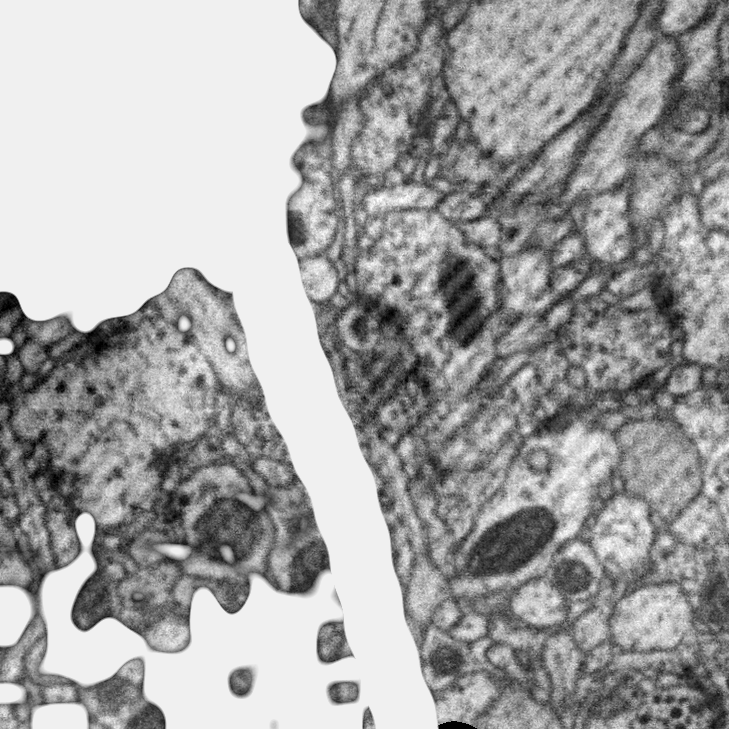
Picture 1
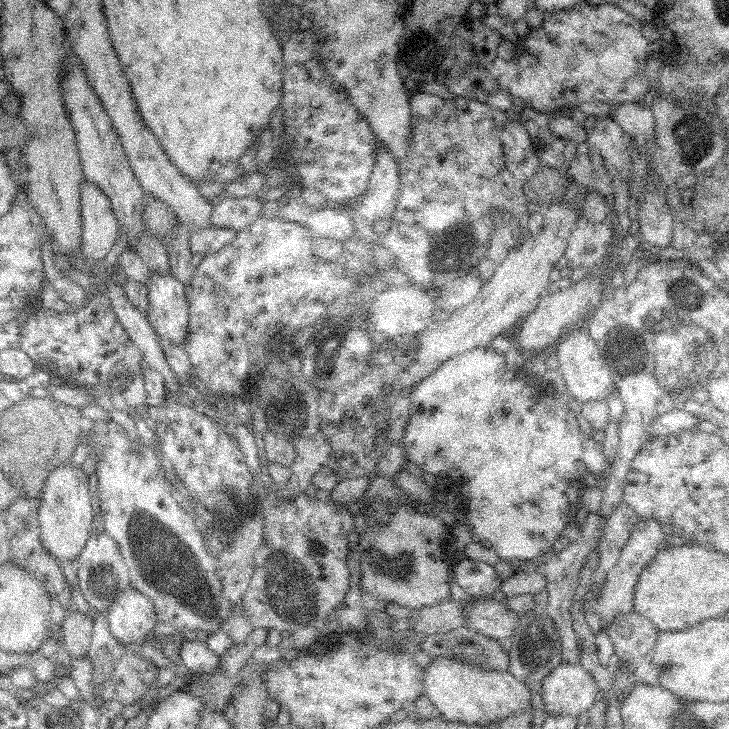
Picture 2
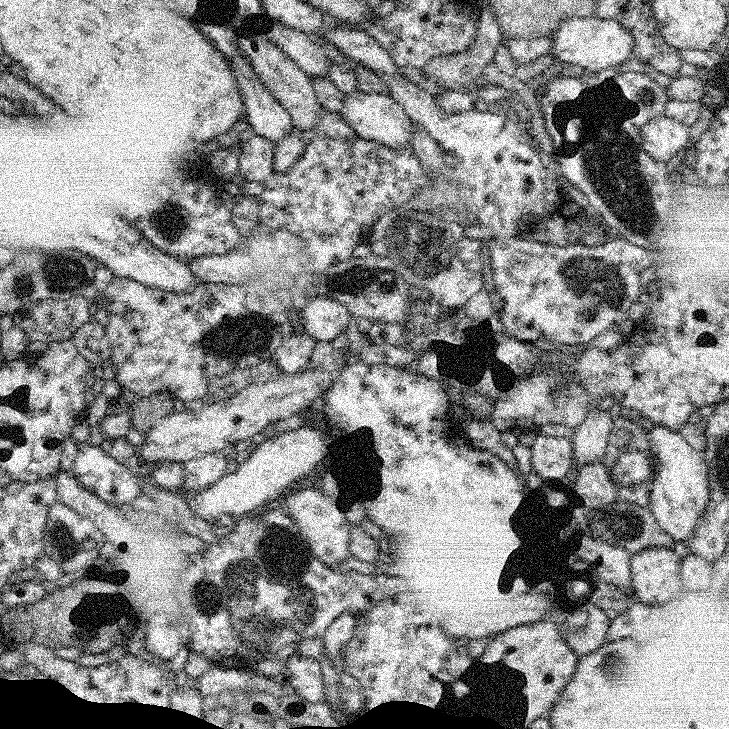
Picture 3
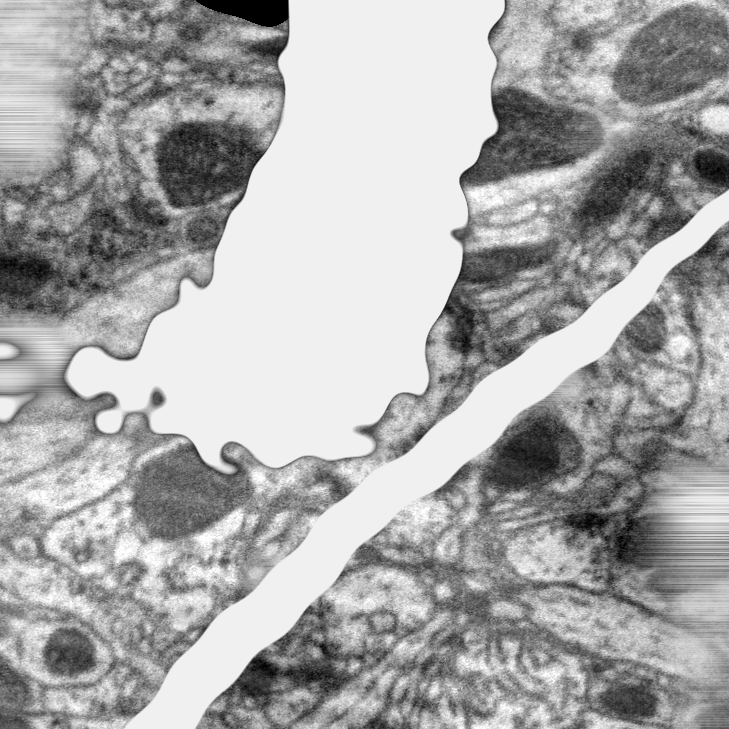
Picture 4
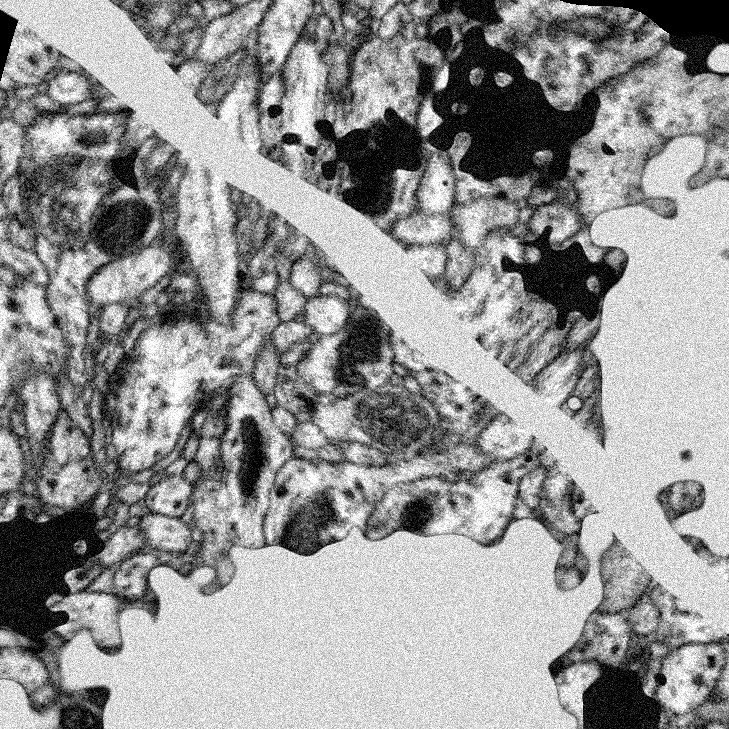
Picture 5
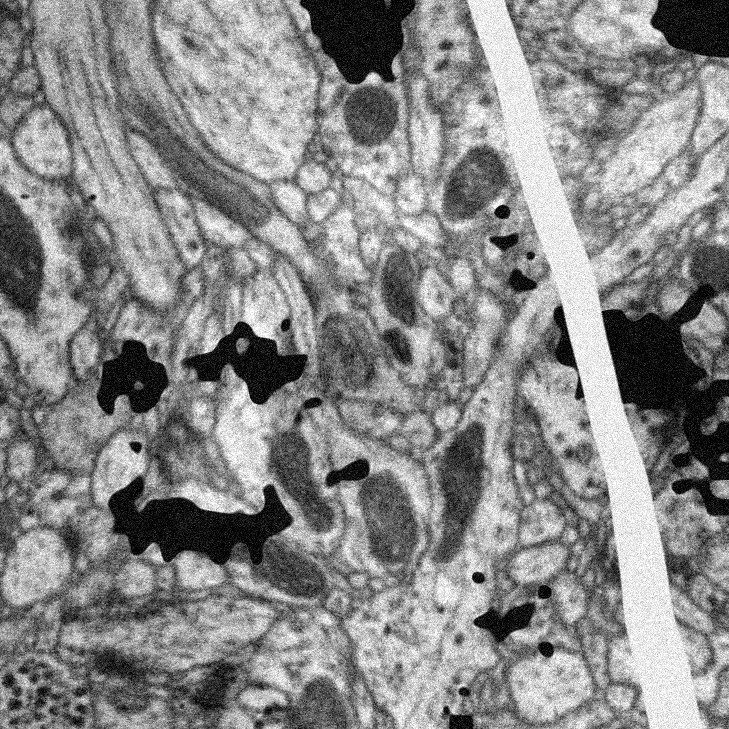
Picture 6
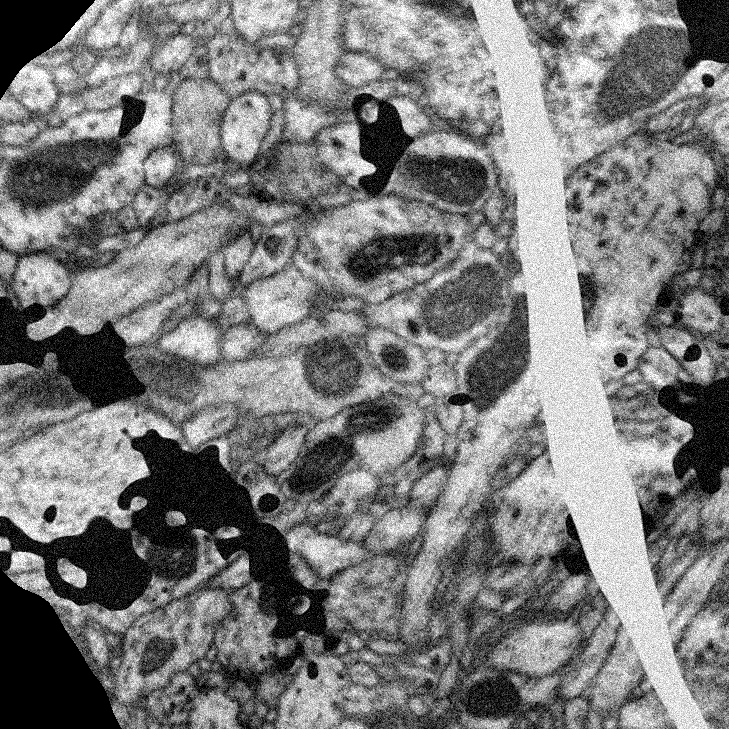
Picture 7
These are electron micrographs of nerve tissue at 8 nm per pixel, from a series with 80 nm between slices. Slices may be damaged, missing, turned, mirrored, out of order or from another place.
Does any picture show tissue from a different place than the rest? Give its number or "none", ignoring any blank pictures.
4

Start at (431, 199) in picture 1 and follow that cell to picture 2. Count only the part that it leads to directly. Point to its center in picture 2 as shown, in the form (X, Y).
(331, 223)

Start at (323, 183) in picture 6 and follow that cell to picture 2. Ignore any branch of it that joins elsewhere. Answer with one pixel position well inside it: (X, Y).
(240, 212)

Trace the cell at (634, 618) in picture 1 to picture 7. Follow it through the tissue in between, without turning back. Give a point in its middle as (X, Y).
(260, 1)

